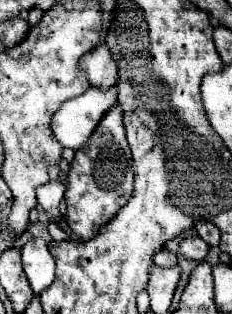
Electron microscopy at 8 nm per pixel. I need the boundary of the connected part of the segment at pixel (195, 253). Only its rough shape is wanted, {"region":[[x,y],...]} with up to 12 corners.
{"region":[[187,237],[179,251],[193,261],[203,261],[211,247],[203,239]]}

